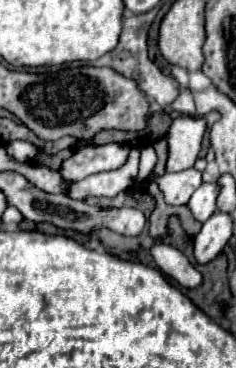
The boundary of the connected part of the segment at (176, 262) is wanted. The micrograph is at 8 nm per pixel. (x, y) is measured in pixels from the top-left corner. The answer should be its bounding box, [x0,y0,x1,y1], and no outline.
[152,243,200,287]

